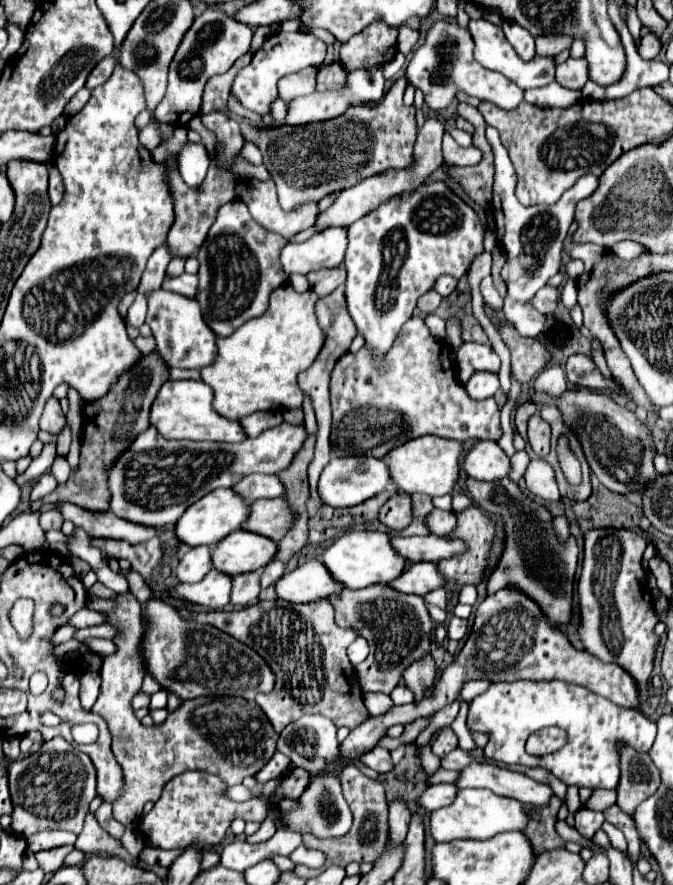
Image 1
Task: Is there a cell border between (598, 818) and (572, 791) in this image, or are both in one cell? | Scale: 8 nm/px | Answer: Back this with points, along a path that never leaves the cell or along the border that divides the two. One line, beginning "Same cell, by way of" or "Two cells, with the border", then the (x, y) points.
Two cells, with the border (575, 827), (576, 821), (574, 820), (574, 814), (576, 814), (576, 812), (578, 812), (578, 810), (580, 810), (581, 807), (583, 807)

